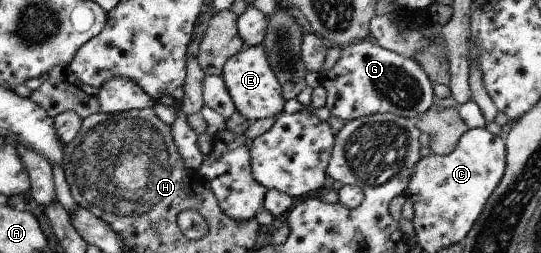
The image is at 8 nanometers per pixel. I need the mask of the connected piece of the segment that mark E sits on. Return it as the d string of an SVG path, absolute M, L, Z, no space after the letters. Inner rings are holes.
M260 44L245 47L235 53L224 64L222 75L228 95L234 102L236 111L240 112L250 123L266 118L274 118L283 112L285 99L280 82L270 67L265 47Z

